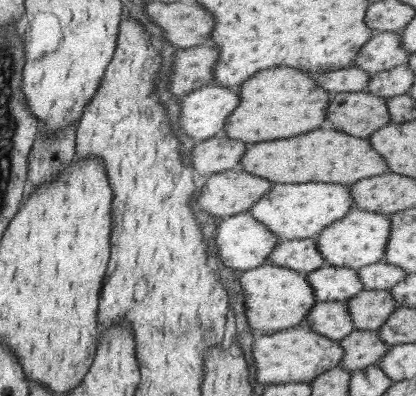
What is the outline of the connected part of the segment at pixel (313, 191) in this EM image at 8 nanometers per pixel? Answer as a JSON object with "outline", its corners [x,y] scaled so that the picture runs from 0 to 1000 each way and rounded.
{"outline":[[[798,462],[668,465],[620,503],[596,535],[639,568],[673,606],[721,606],[762,596],[791,566],[851,525],[839,467]]]}

